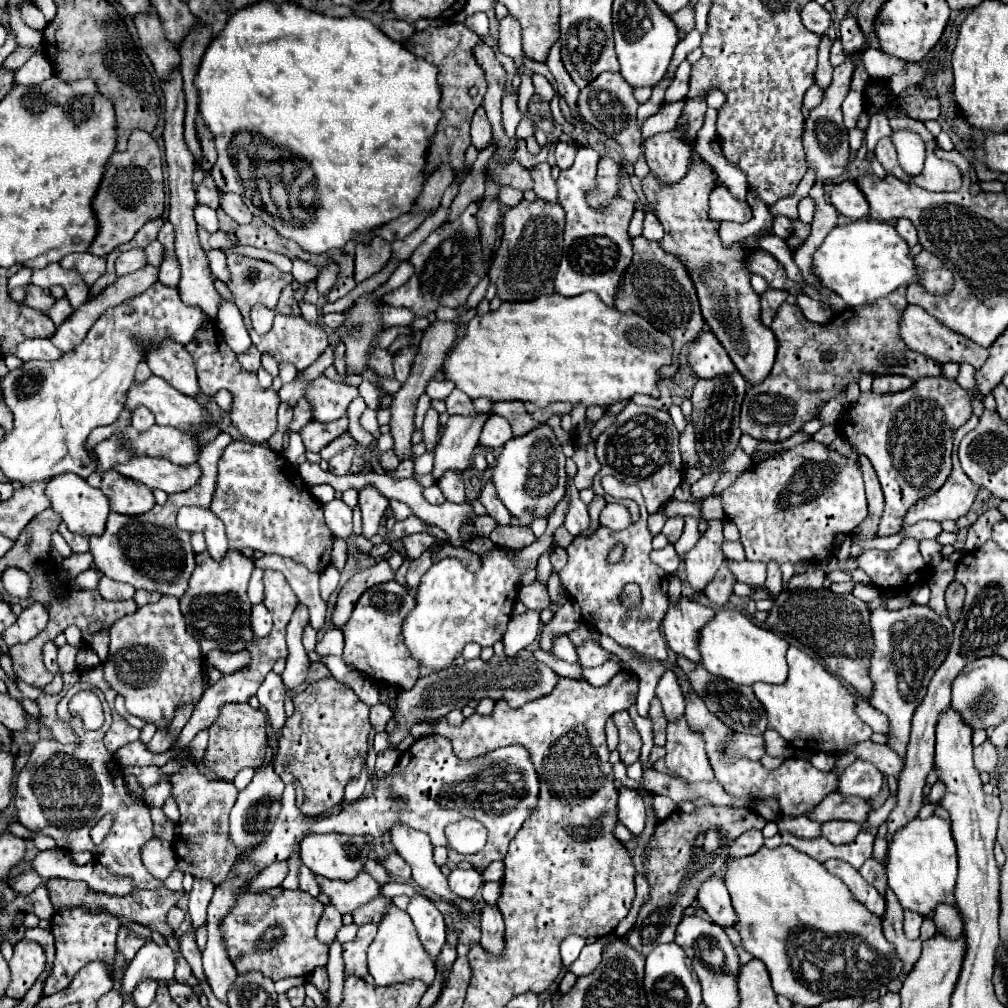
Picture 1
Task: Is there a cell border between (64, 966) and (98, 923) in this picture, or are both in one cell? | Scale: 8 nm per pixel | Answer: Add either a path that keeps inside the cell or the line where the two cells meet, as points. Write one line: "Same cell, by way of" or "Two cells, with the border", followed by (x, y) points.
Same cell, by way of (84, 949)

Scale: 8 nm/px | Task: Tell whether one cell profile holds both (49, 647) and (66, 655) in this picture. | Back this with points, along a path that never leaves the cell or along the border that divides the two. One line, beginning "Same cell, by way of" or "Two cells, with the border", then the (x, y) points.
Two cells, with the border (58, 647), (58, 653), (56, 658), (58, 672)

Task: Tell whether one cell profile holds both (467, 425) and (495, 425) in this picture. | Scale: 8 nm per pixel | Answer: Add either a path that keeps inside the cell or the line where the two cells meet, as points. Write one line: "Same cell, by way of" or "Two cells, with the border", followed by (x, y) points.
Two cells, with the border (479, 443), (480, 432), (482, 431), (482, 428), (484, 427), (484, 424), (486, 423), (486, 420), (490, 417), (491, 413)

